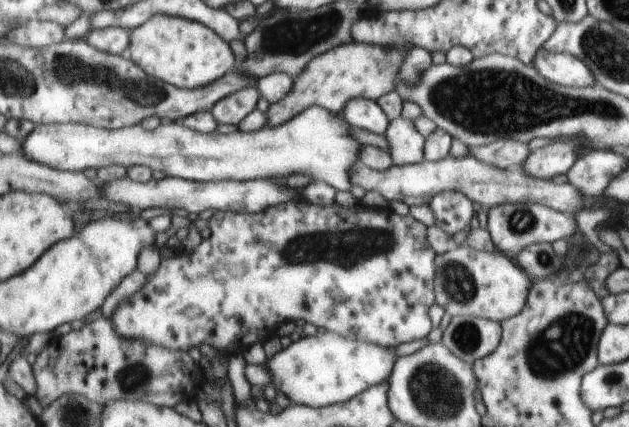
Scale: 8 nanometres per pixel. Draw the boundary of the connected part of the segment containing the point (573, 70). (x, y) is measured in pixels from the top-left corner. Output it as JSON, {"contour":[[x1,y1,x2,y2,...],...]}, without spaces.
{"contour":[[539,49,530,65,542,78,556,85,584,88,595,84,586,63,569,52,550,54]]}

